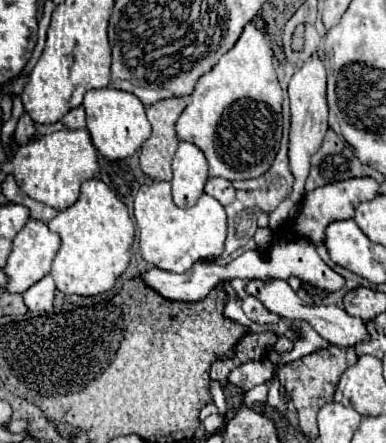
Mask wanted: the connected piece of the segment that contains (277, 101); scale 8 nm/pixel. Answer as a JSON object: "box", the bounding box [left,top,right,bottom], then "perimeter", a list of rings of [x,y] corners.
{"box":[177,23,283,181],"perimeter":[[[249,23],[235,47],[197,81],[177,121],[177,135],[205,153],[209,177],[223,177],[229,181],[261,177],[269,171],[279,151],[283,131],[281,99],[283,91],[273,67],[271,43]]]}

